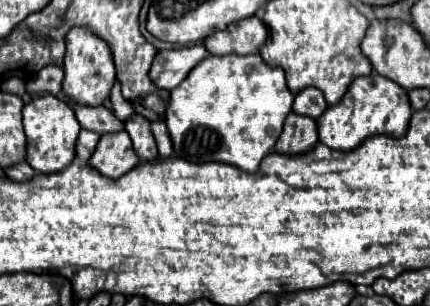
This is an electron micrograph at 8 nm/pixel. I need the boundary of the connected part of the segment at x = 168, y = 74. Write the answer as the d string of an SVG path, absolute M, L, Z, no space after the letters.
M202 44L174 48L174 50L160 50L158 56L154 58L150 78L158 88L172 90L188 76L188 72L198 62L202 62L208 56L210 52Z

